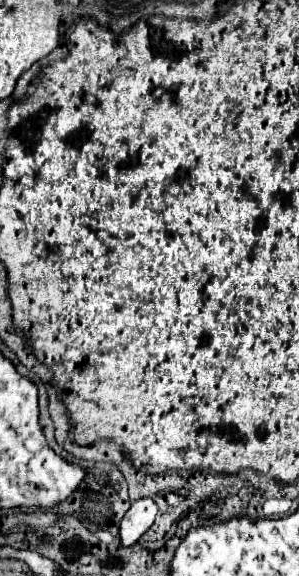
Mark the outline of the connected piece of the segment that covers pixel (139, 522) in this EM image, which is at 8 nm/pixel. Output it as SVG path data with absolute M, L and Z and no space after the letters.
M139 499L131 505L131 509L123 515L121 525L119 525L119 537L125 547L137 543L141 535L153 525L157 515L157 505L153 499Z

